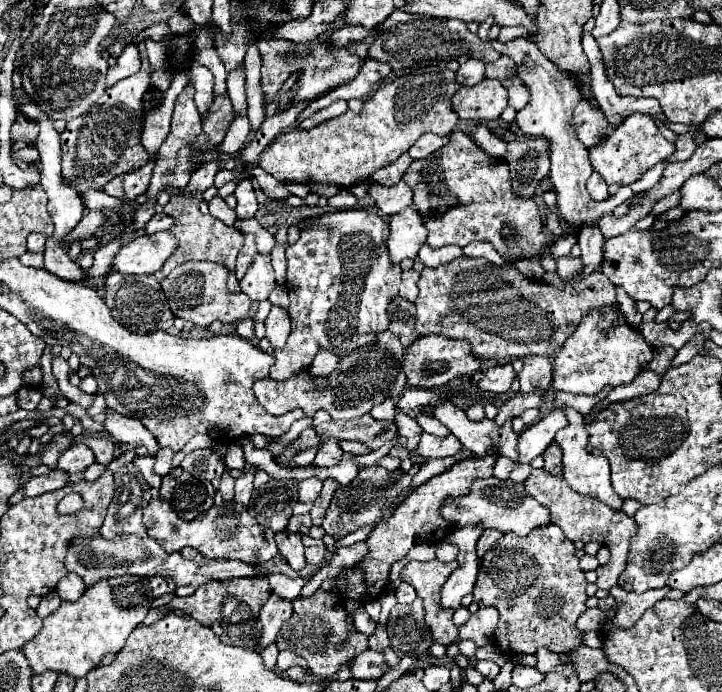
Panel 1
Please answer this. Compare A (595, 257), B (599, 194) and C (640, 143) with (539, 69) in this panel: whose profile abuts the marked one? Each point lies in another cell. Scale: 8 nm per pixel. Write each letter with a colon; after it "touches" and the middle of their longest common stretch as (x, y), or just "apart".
A: touches (585, 223)
B: touches (588, 191)
C: touches (589, 160)

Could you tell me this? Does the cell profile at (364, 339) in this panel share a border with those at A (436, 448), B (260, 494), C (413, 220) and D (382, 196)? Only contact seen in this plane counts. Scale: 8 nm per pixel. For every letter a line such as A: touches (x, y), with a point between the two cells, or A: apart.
A: apart
B: apart
C: touches (386, 245)
D: touches (381, 213)

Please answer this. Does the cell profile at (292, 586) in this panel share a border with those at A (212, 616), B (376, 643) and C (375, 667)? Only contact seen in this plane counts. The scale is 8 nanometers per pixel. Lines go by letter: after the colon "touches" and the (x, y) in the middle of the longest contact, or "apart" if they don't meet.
A: touches (270, 585)
B: apart
C: apart

